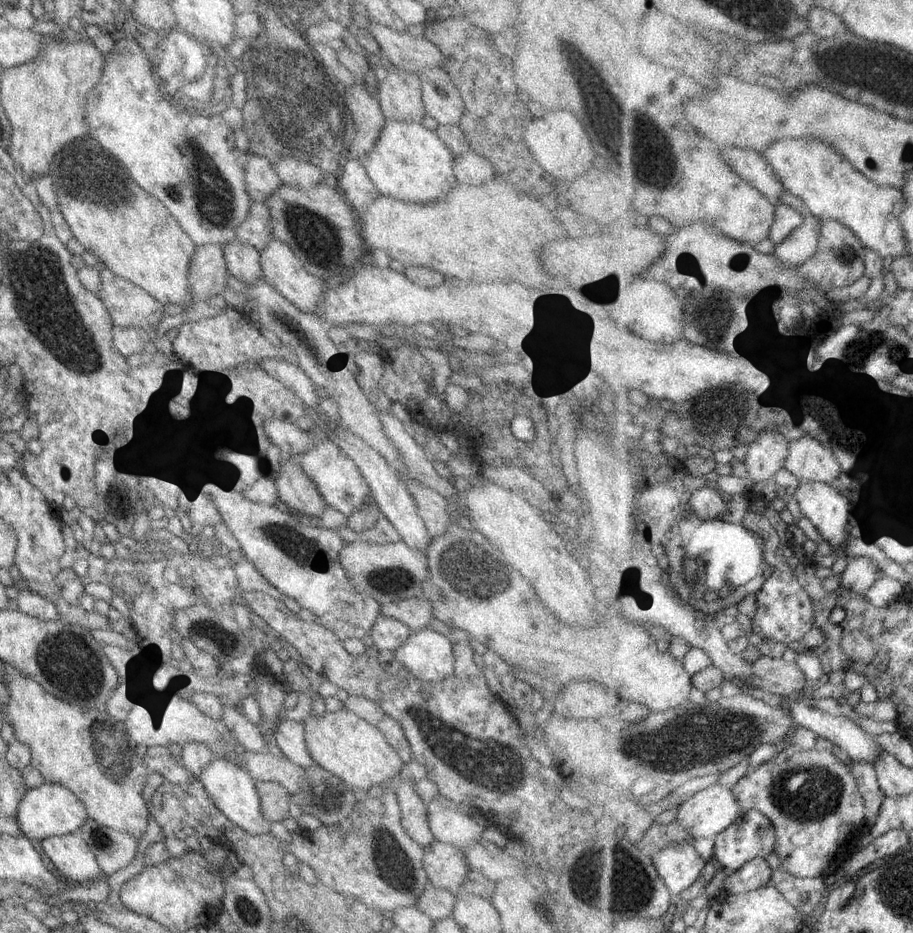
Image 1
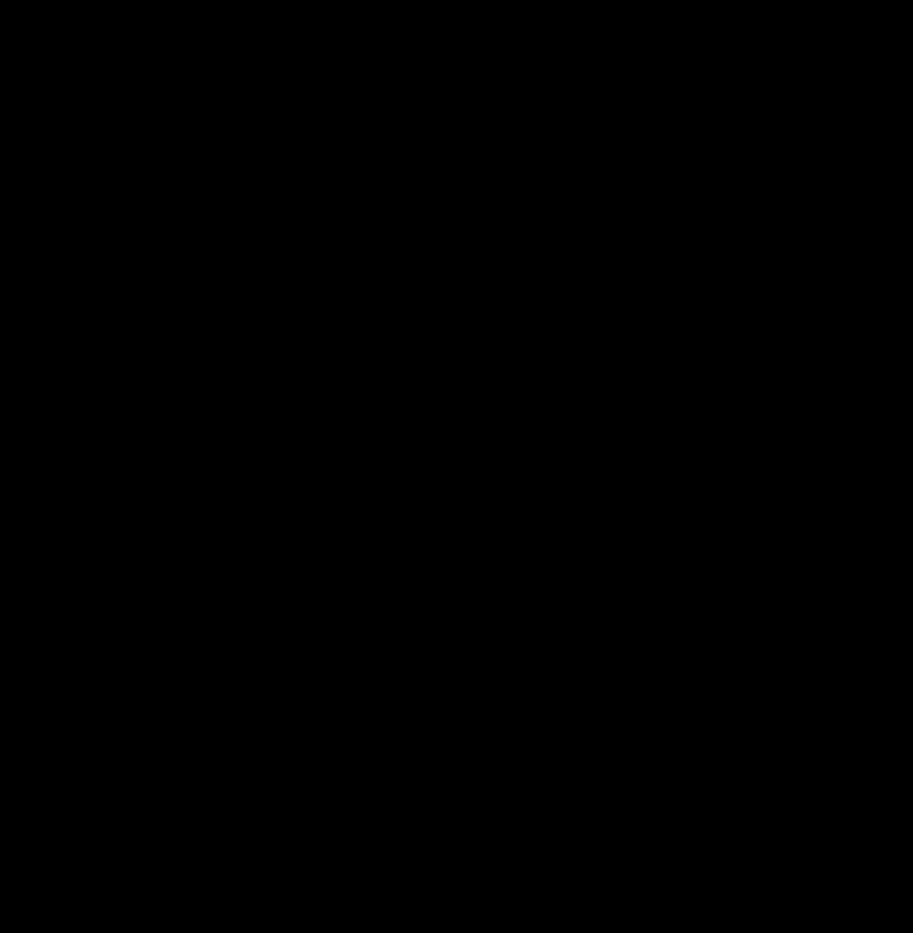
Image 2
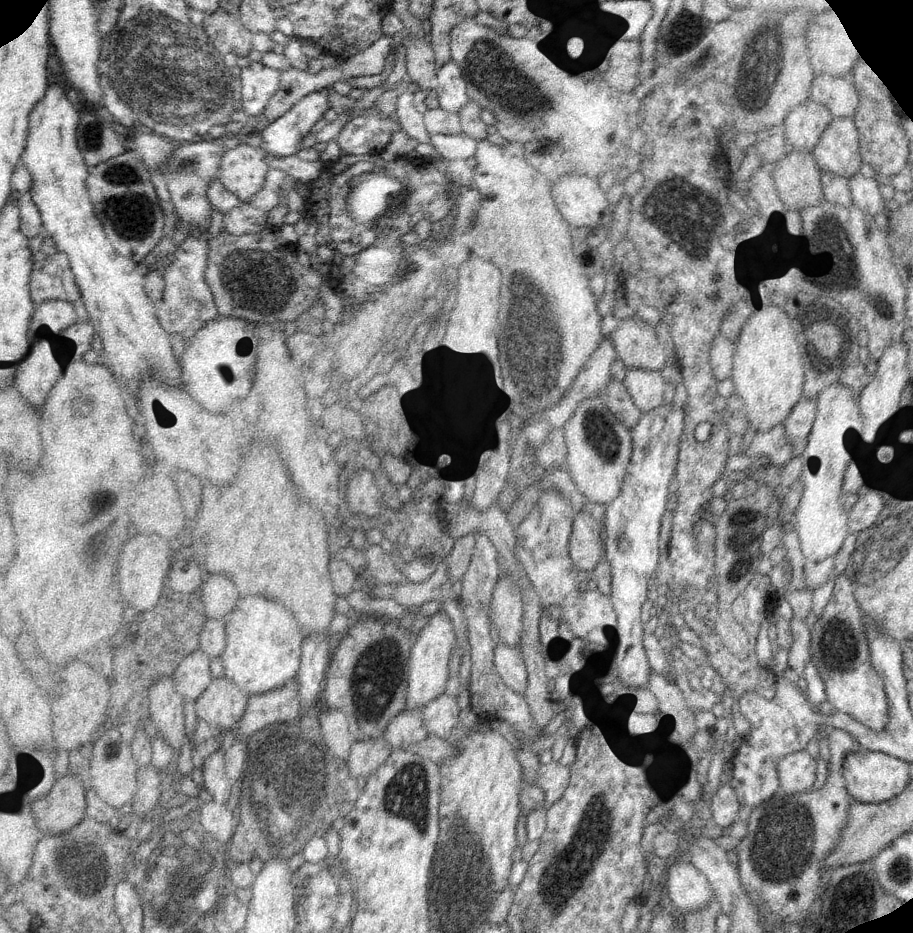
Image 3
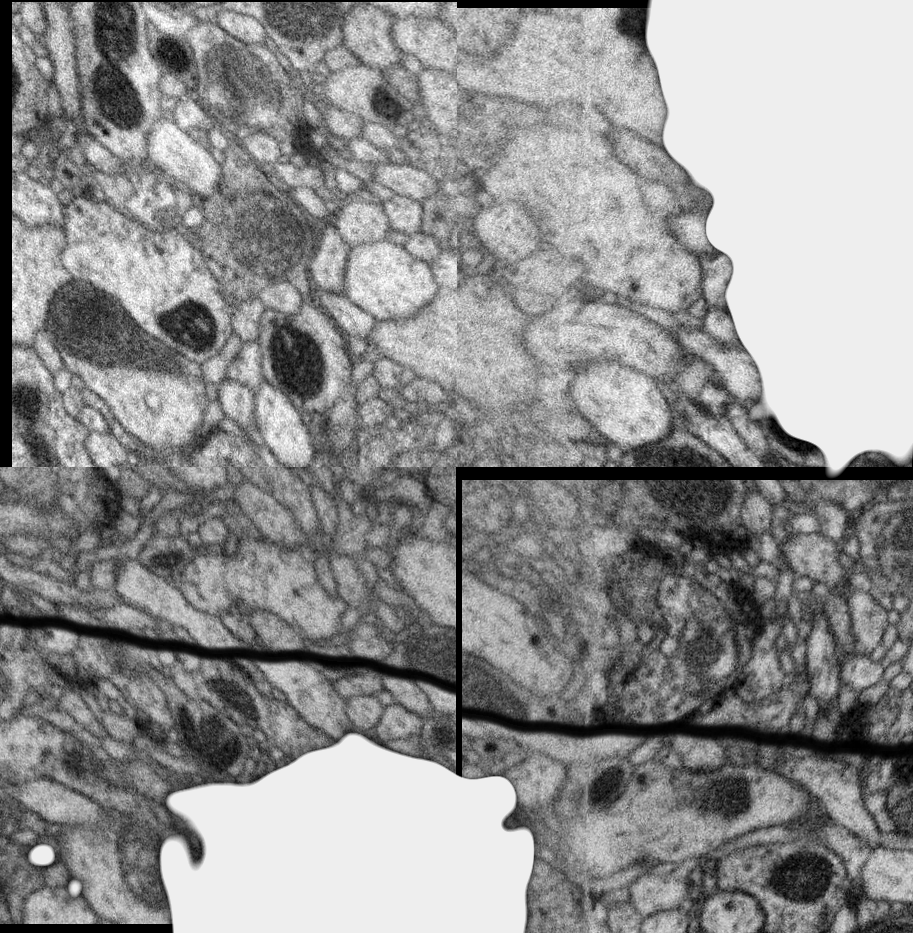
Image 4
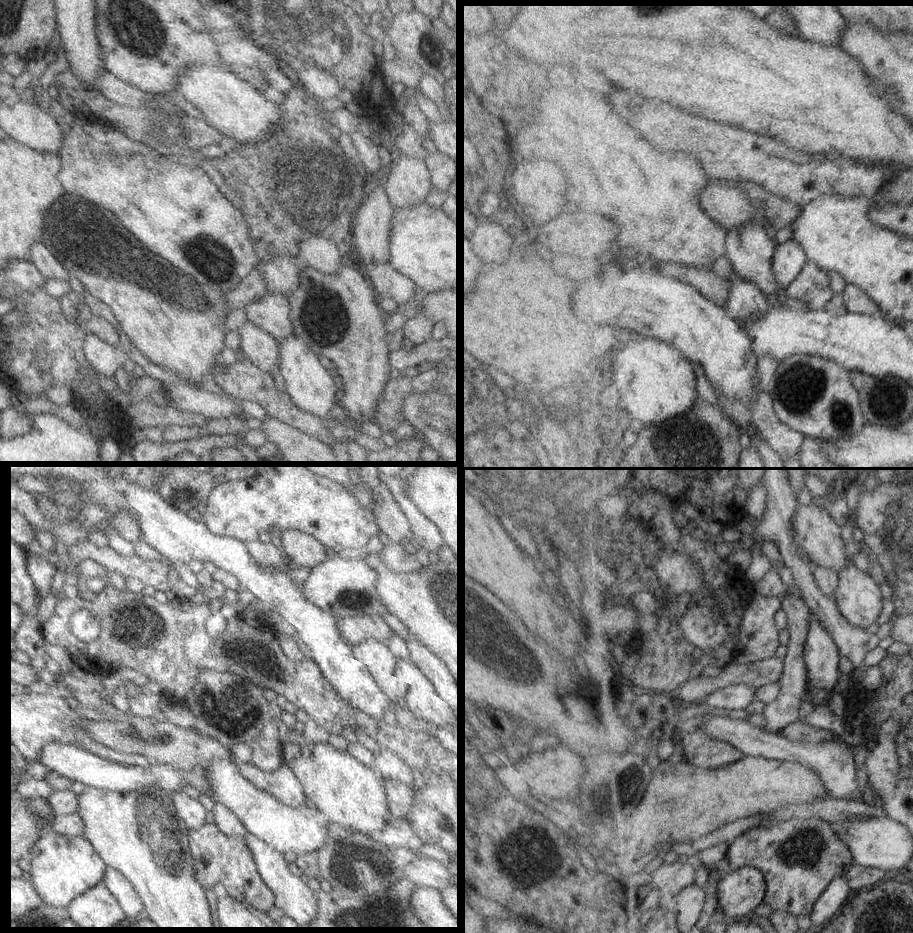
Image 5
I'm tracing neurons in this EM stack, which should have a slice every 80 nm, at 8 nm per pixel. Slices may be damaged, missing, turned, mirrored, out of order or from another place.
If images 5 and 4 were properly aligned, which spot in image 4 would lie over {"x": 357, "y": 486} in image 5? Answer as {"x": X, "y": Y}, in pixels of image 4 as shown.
{"x": 325, "y": 565}

